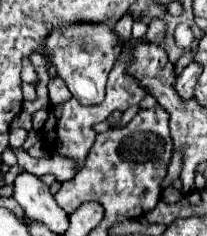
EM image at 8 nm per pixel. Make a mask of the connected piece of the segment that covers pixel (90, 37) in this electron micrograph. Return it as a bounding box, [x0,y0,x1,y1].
[46,24,120,106]

